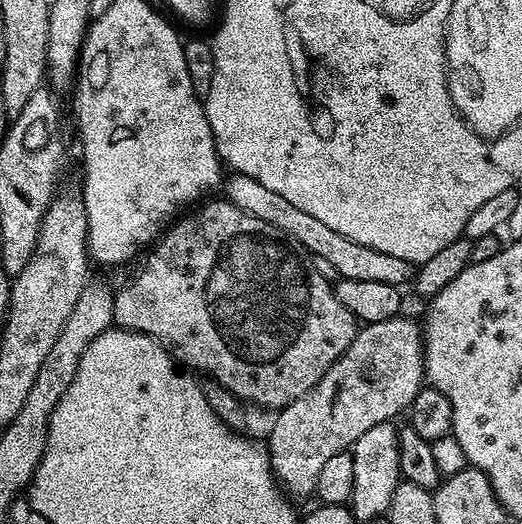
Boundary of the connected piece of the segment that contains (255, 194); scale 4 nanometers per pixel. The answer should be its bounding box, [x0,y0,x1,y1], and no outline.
[225,173,413,288]

